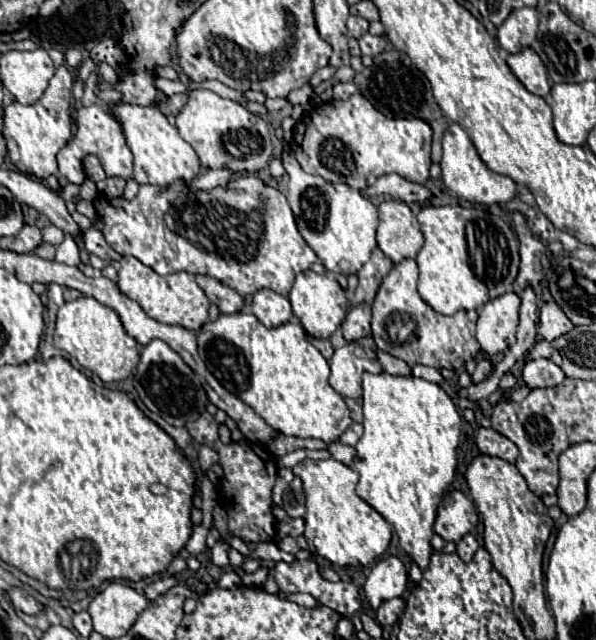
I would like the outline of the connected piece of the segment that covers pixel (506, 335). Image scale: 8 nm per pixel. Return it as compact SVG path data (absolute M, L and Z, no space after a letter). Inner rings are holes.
M504 293L480 309L476 339L486 355L498 355L516 343L520 297Z

